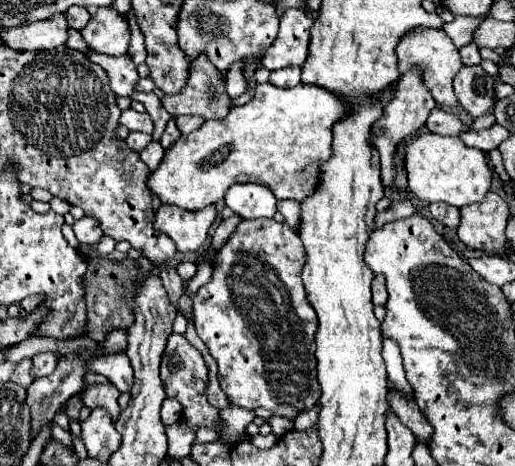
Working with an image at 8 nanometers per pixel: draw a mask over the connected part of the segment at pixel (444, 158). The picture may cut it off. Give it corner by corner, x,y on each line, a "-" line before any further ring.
420,133
406,145
408,187
422,201
444,201
454,207
480,203
490,191
492,171
480,149
466,147
458,137

